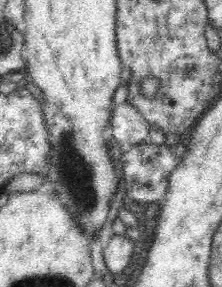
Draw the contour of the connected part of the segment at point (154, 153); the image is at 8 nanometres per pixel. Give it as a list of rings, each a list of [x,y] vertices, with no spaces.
[[[149,140],[125,147],[125,151],[120,156],[120,162],[122,162],[122,172],[124,172],[126,196],[139,203],[158,202],[162,199],[169,185],[169,176],[182,162],[186,147],[179,141],[174,146],[168,147],[164,143],[154,145]]]

